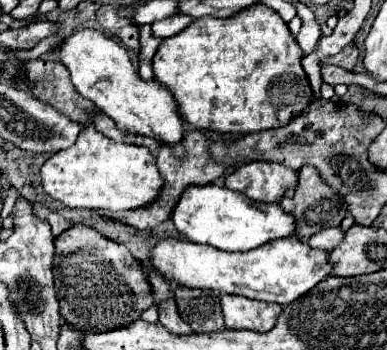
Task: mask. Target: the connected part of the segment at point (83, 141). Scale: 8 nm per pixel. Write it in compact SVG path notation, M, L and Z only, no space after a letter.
M87 125L81 135L77 137L75 145L69 149L53 153L41 167L41 185L43 189L59 203L67 207L79 209L107 209L107 211L127 211L143 207L145 203L153 201L153 195L159 195L161 189L161 175L153 163L153 155L145 147L129 145L129 143L115 143L109 137L101 135L95 125Z

